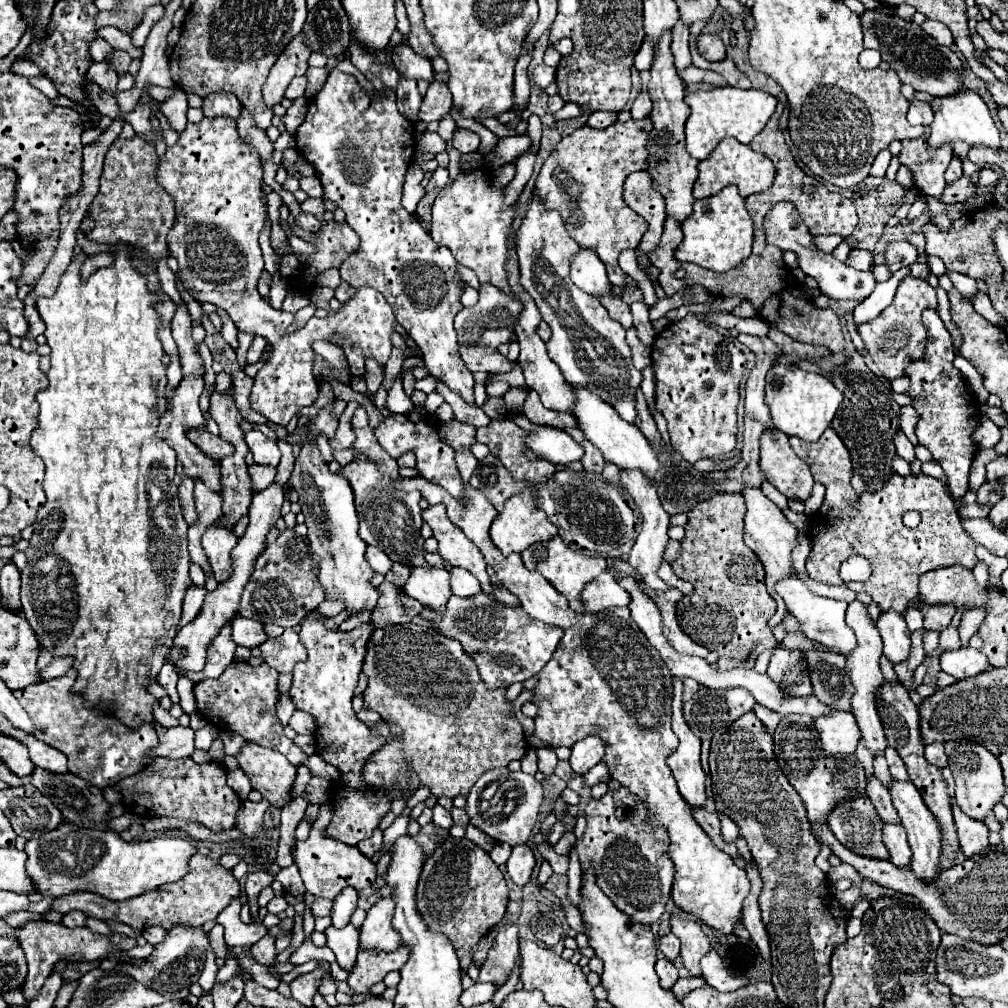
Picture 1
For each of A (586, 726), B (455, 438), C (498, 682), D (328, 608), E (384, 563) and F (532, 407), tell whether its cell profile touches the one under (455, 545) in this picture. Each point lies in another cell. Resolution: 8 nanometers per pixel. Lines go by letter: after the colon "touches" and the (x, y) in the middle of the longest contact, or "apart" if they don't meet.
A: touches (462, 531)
B: apart
C: touches (486, 592)
D: apart
E: apart
F: apart

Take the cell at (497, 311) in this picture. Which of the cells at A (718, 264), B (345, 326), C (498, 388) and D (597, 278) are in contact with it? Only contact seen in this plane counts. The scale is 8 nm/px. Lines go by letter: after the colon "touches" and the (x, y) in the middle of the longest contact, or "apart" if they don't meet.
A: apart
B: apart
C: apart
D: apart

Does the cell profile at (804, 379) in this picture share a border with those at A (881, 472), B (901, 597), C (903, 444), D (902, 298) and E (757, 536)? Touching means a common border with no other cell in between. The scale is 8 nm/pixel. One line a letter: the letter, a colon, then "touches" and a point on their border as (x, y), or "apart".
A: touches (840, 402)
B: touches (808, 440)
C: apart
D: apart
E: apart

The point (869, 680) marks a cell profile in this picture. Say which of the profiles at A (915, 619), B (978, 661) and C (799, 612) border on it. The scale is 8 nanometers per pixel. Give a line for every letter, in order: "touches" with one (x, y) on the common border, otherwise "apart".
A: apart
B: apart
C: touches (852, 630)

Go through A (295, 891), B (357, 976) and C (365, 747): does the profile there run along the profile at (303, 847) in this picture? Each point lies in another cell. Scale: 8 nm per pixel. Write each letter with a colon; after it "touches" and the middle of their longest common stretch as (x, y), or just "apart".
A: touches (301, 876)
B: apart
C: touches (331, 837)

